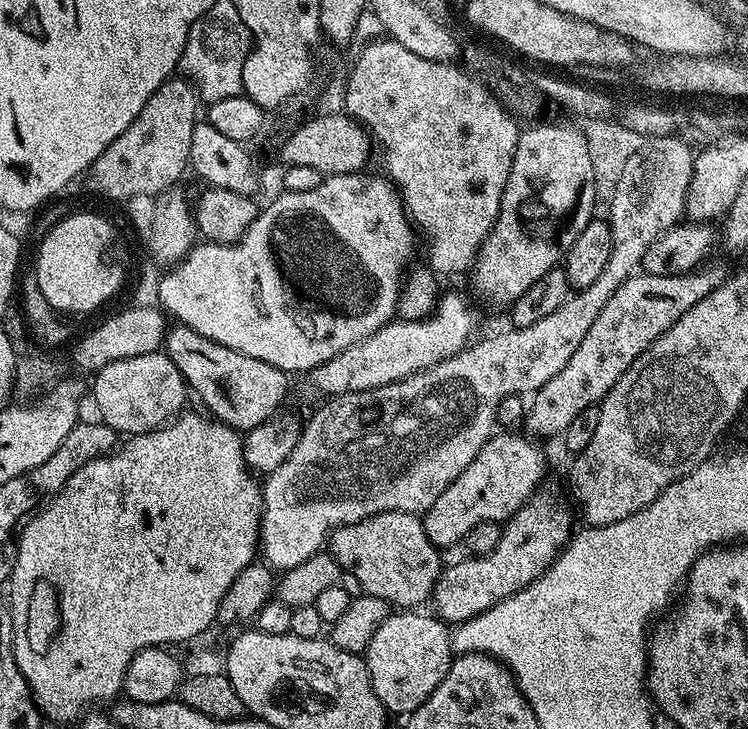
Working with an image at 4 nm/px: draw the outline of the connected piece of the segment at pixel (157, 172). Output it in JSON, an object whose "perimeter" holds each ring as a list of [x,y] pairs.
{"perimeter":[[[182,76],[169,77],[169,80],[147,99],[146,105],[142,106],[142,111],[134,122],[88,168],[84,176],[87,188],[110,200],[129,202],[134,197],[154,198],[163,195],[168,189],[177,185],[174,183],[189,167],[190,142],[193,140],[193,130],[198,122],[196,117],[198,106],[200,99],[191,81],[185,80]]]}

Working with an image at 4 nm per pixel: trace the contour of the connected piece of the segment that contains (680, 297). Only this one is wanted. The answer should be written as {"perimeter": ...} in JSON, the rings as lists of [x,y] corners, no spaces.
{"perimeter":[[[712,268],[709,272],[697,270],[682,276],[649,276],[634,274],[602,306],[602,314],[594,318],[582,346],[570,354],[570,362],[546,382],[531,397],[522,421],[527,435],[532,438],[540,436],[559,437],[570,426],[571,420],[586,406],[599,404],[604,395],[613,388],[630,370],[630,366],[658,339],[663,332],[670,330],[690,306],[702,302],[718,285],[729,279],[730,272],[724,268]]]}

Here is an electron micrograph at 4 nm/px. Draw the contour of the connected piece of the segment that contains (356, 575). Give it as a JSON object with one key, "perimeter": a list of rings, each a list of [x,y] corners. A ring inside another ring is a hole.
{"perimeter":[[[383,512],[341,528],[331,537],[330,551],[341,569],[360,583],[363,595],[382,598],[396,610],[427,605],[442,571],[441,549],[430,542],[423,519],[415,512]]]}

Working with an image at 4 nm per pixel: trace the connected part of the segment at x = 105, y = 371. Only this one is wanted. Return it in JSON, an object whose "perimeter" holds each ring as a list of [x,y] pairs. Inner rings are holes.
{"perimeter":[[[163,350],[110,362],[95,373],[93,380],[96,381],[90,384],[90,396],[96,399],[99,419],[110,425],[117,434],[128,438],[163,428],[185,407],[184,379],[178,366],[170,362],[168,353]]]}

